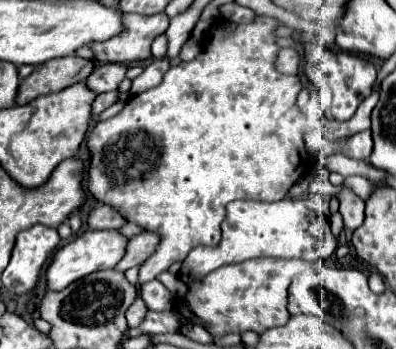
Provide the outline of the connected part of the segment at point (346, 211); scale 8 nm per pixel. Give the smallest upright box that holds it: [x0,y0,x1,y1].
[337,189,365,229]

